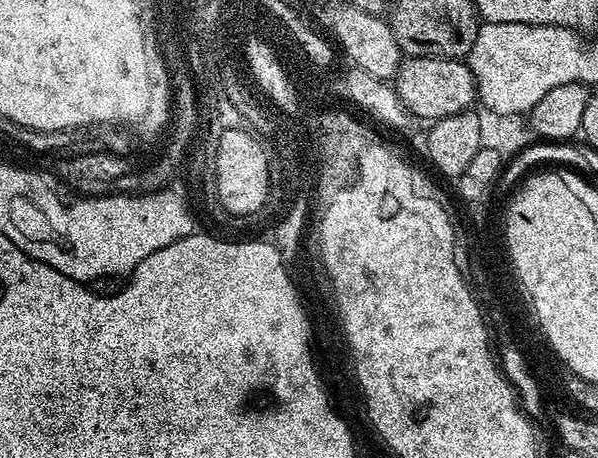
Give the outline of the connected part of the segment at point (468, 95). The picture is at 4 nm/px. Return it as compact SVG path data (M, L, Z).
M409 57L401 64L400 71L394 78L394 84L396 93L402 99L402 103L408 108L409 114L413 118L421 117L424 123L431 123L442 119L446 115L458 115L471 110L478 101L476 82L473 81L467 64L463 60L451 57Z

